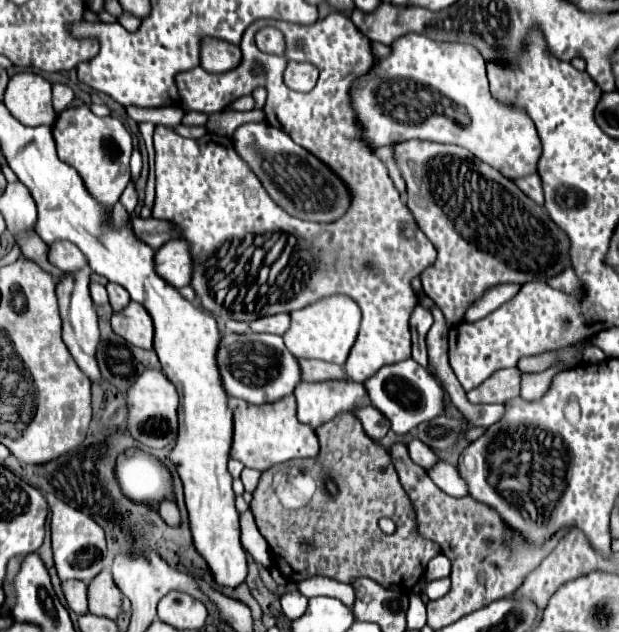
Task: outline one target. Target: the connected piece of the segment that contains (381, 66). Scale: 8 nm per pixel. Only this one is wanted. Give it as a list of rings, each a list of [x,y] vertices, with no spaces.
[[[409,33],[409,35],[403,35],[397,41],[393,41],[389,45],[389,49],[391,49],[391,53],[387,57],[375,59],[375,65],[371,67],[371,73],[365,73],[361,79],[355,79],[355,85],[351,87],[351,105],[355,105],[355,115],[359,119],[361,133],[363,133],[363,137],[367,137],[367,141],[371,141],[371,147],[377,149],[377,147],[383,147],[383,145],[393,145],[393,143],[401,143],[401,141],[409,141],[409,139],[451,143],[451,145],[459,145],[459,147],[469,149],[477,159],[491,165],[493,169],[499,169],[499,173],[503,173],[507,179],[517,179],[517,177],[537,173],[537,161],[541,157],[541,141],[537,137],[535,125],[533,125],[531,117],[527,117],[527,113],[523,113],[523,109],[515,109],[515,105],[503,105],[501,101],[495,101],[495,97],[489,91],[489,81],[487,81],[487,75],[485,75],[485,59],[481,57],[481,53],[475,47],[459,45],[459,43],[431,41],[427,35]]]

